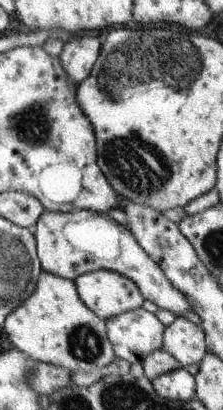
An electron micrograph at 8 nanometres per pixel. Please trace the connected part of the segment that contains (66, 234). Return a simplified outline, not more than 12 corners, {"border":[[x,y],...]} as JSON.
{"border":[[43,209],[42,271],[132,280],[176,317],[191,310],[132,233],[106,213]]}

